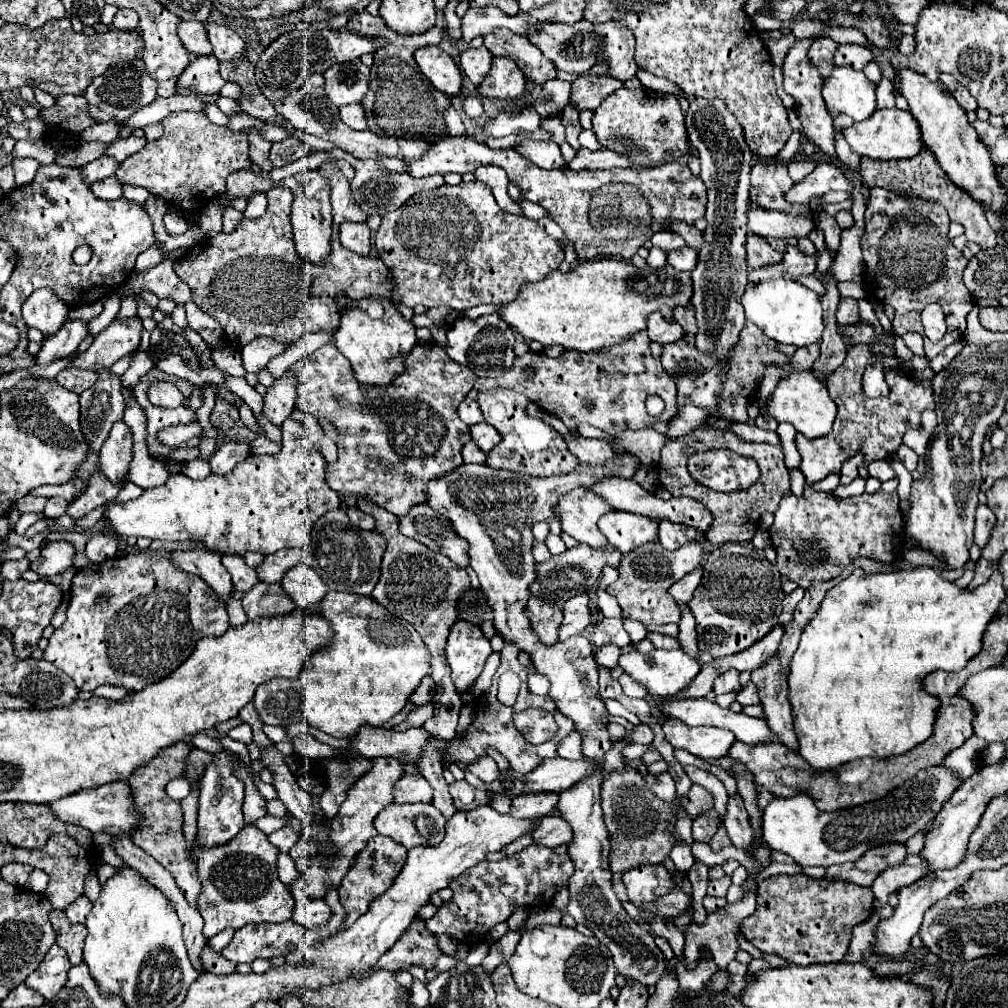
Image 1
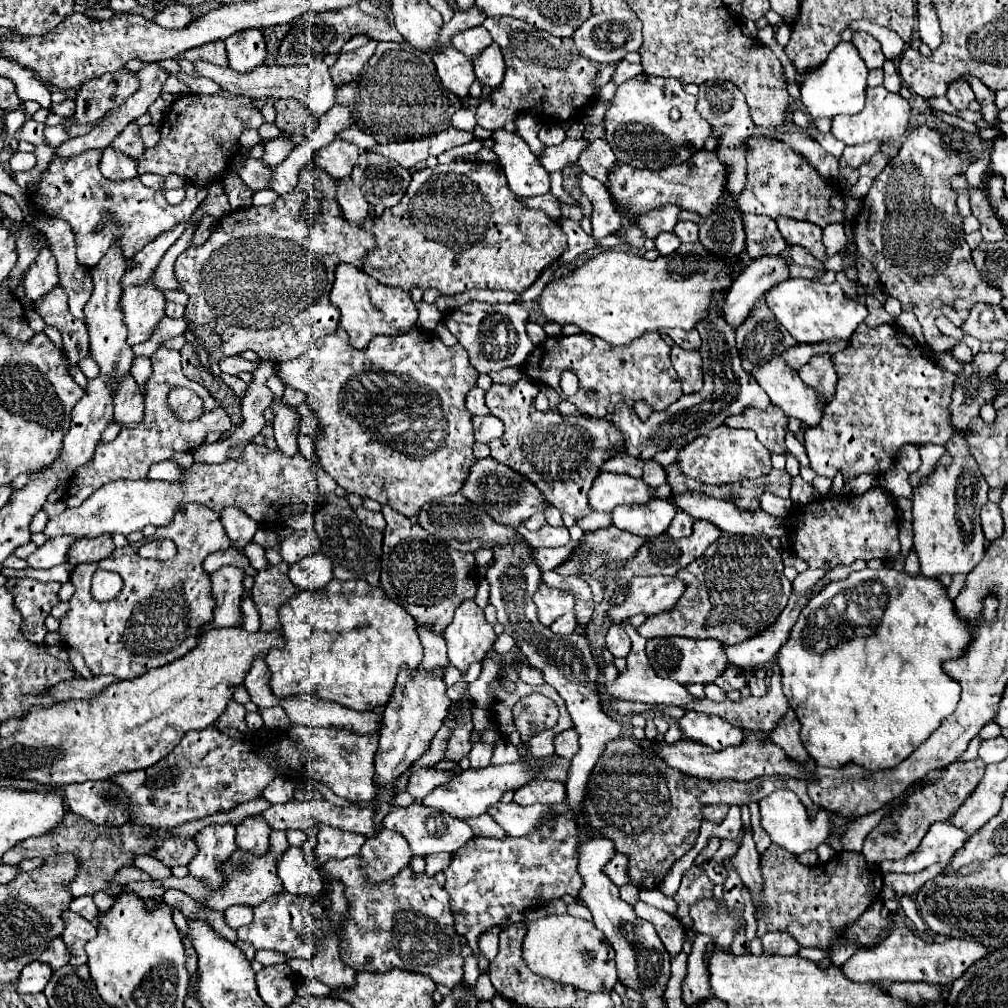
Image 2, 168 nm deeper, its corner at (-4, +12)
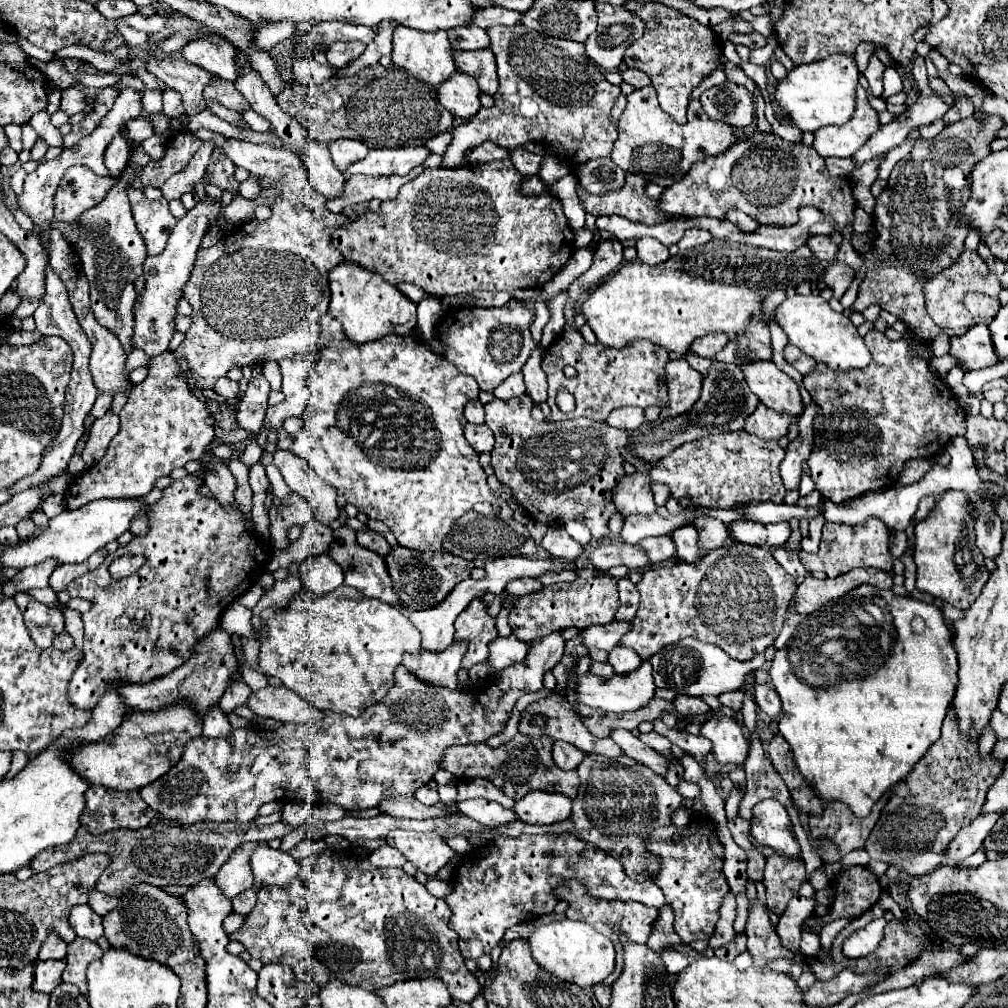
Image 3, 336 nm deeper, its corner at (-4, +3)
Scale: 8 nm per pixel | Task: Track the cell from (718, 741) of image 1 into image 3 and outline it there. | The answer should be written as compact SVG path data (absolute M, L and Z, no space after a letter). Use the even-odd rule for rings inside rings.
M717 716L701 726L701 736L713 744L713 756L721 764L743 764L747 758L747 740L735 718Z

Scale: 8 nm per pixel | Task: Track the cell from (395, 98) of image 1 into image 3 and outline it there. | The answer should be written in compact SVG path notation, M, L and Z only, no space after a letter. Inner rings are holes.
M371 66L353 78L331 78L321 88L291 84L279 96L279 106L309 132L315 140L353 138L367 148L419 146L429 138L453 128L453 114L437 100L437 90L417 82L397 66Z

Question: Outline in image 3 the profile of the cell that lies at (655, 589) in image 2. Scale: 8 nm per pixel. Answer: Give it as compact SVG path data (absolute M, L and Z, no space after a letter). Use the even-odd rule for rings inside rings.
M613 620L611 624L607 626L589 626L581 632L581 638L583 638L583 644L593 650L593 648L599 648L599 650L605 650L609 652L613 646L619 644L621 636L625 634L625 630L629 630L631 622L619 622L619 620Z

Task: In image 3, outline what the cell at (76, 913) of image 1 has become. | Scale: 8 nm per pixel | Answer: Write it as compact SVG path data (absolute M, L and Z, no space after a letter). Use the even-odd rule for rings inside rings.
M75 906L69 914L69 924L81 938L97 940L103 936L103 920L89 906Z

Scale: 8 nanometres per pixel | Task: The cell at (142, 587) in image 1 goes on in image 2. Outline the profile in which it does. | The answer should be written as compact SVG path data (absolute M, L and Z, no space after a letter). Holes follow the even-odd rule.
M181 505L177 507L173 523L159 527L153 539L179 541L179 553L171 561L141 559L137 555L139 545L129 543L123 549L115 549L99 563L77 565L71 573L75 595L69 601L71 609L67 617L61 619L61 633L65 643L85 657L93 677L115 675L121 679L135 679L149 669L163 667L193 651L199 627L213 619L215 601L203 561L209 553L231 547L219 515L205 505ZM97 567L117 571L123 577L123 589L113 601L101 603L91 595L91 577Z

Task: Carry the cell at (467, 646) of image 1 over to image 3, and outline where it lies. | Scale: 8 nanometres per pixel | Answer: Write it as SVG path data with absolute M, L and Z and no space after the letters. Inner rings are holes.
M475 598L455 622L455 642L467 642L467 652L463 658L463 668L469 670L475 664L487 660L487 646L497 636L495 620L487 616L481 598Z

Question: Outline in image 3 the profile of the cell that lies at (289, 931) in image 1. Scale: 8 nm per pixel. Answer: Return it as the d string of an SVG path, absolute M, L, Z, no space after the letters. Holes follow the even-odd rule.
M325 850L321 854L313 854L305 860L301 860L301 874L297 878L297 882L293 882L293 886L287 886L287 888L279 888L279 886L265 886L259 890L257 894L257 904L253 908L253 912L249 914L249 918L245 920L245 924L231 934L231 940L237 940L241 942L247 952L253 956L253 958L259 958L263 964L287 964L293 974L299 978L299 980L305 980L305 978L311 978L317 986L323 986L325 982L333 980L333 978L341 978L345 982L349 982L351 986L359 986L363 990L379 990L383 986L393 986L397 982L403 982L403 980L413 980L413 978L441 978L445 982L445 986L449 988L449 994L459 1000L459 1002L471 1002L479 992L481 992L481 984L477 982L477 978L465 968L465 962L463 962L463 956L459 952L459 946L457 946L457 932L453 932L447 922L451 918L451 910L447 906L447 902L443 902L443 898L437 898L433 894L429 894L429 890L417 882L417 878L405 874L401 868L377 868L373 864L369 864L369 858L367 856L345 856L345 852L341 854L331 854L331 852L341 852L341 850Z

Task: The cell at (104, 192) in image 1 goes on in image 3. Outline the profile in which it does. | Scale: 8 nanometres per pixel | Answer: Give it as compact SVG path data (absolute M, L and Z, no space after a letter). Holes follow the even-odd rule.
M117 134L117 138L113 138L113 142L105 150L105 166L109 170L109 176L121 178L121 174L129 168L129 162L131 162L131 148L121 138L121 134Z

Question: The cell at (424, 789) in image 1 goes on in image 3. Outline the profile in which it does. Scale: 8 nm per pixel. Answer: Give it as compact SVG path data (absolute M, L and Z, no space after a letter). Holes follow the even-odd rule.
M421 786L421 788L415 792L415 798L417 798L419 802L427 804L427 806L433 806L433 804L439 802L437 790L433 790L433 788L429 788L429 786Z

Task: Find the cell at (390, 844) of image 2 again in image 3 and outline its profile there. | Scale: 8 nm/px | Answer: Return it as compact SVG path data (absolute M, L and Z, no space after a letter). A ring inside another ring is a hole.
M385 844L381 846L381 850L375 850L369 854L369 862L379 868L401 868L407 862L407 858L397 848Z

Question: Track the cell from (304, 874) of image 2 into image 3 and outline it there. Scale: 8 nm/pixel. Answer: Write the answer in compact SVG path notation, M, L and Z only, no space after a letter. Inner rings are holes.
M261 844L253 856L251 856L251 868L253 868L253 876L255 876L255 886L263 888L263 886L291 886L293 880L299 876L299 862L289 856L287 852L281 850L273 850L265 844Z

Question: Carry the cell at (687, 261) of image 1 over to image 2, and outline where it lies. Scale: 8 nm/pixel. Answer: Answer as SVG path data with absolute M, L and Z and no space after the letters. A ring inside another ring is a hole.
M661 233L655 239L655 249L659 251L659 255L671 255L673 251L677 251L679 245L681 241L675 237L675 233Z

